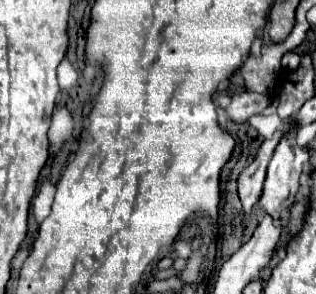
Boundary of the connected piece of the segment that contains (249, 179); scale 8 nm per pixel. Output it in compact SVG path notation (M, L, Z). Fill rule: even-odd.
M278 131L272 139L264 141L258 149L258 155L256 159L252 161L252 165L248 165L240 177L238 177L238 197L240 197L240 203L242 203L242 211L246 215L250 215L252 207L258 203L260 199L260 193L262 193L262 185L264 185L264 177L266 177L266 165L272 157L272 151L280 139L282 131Z

